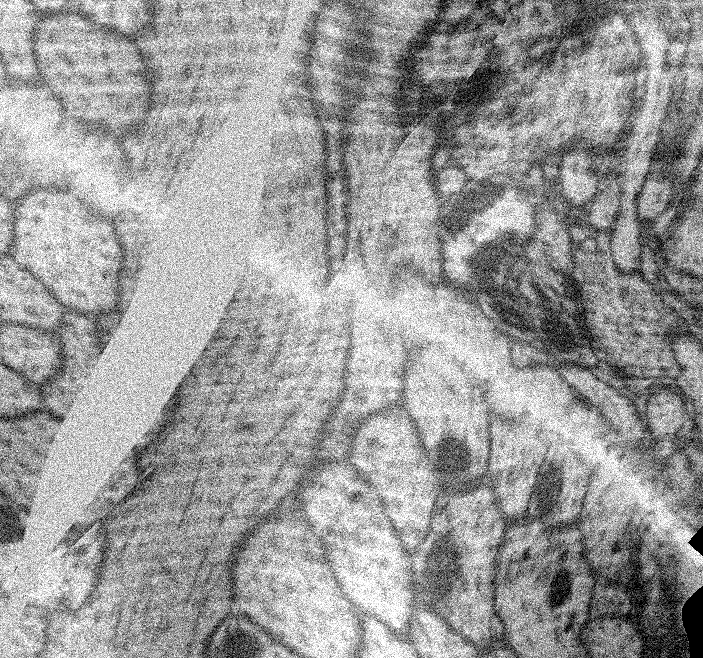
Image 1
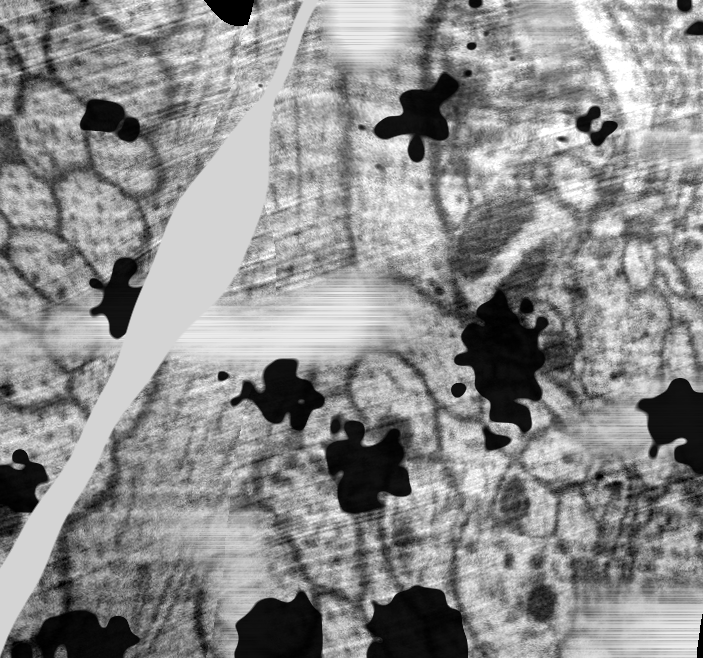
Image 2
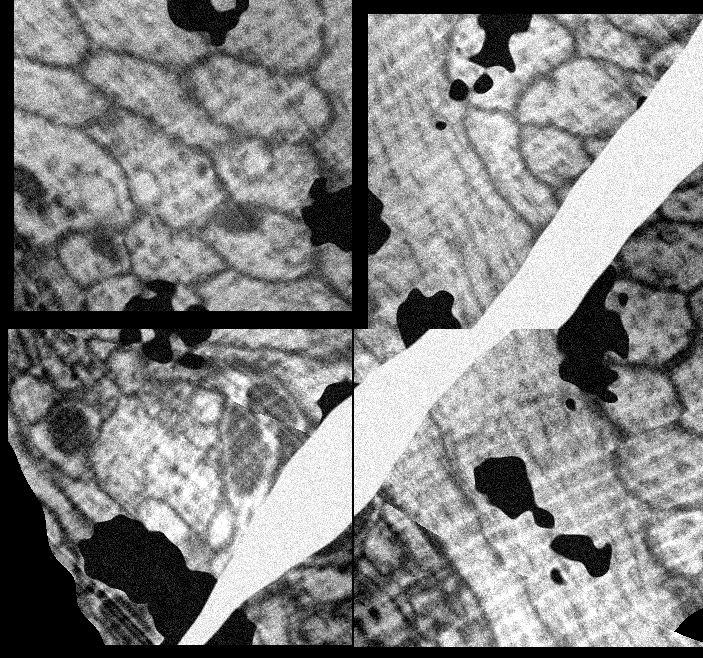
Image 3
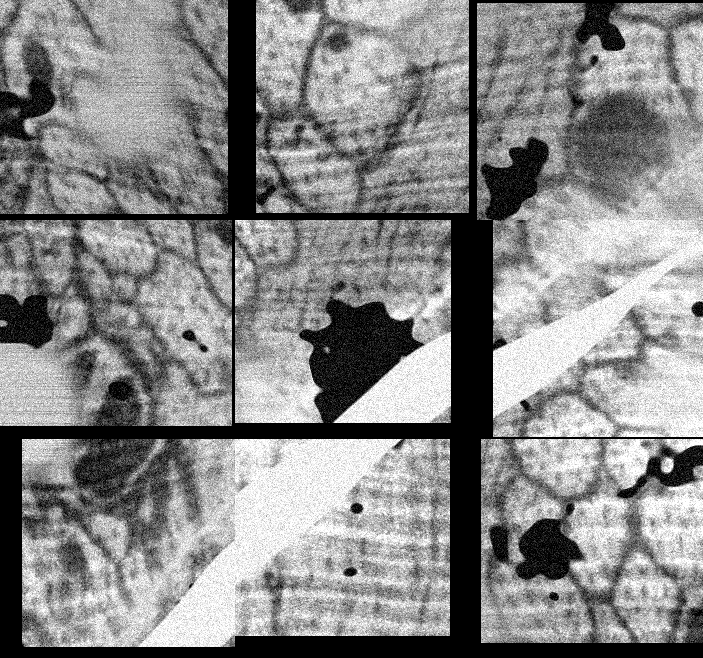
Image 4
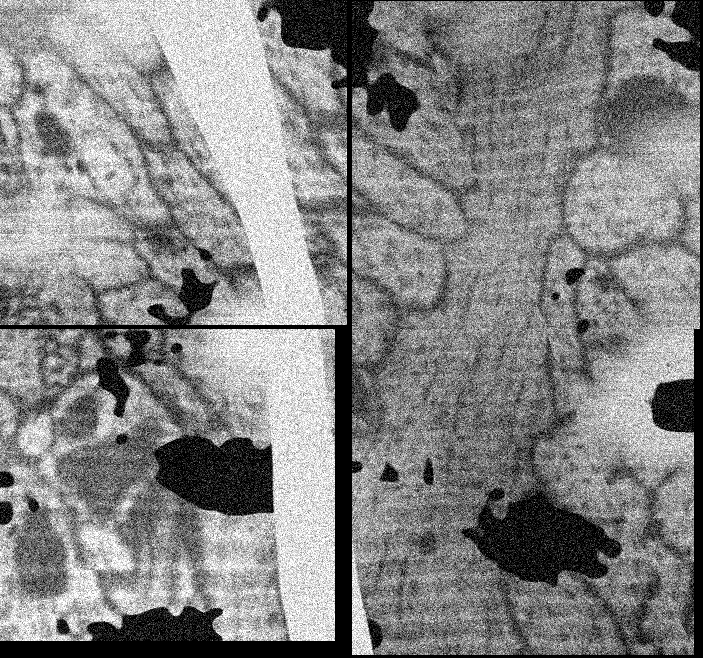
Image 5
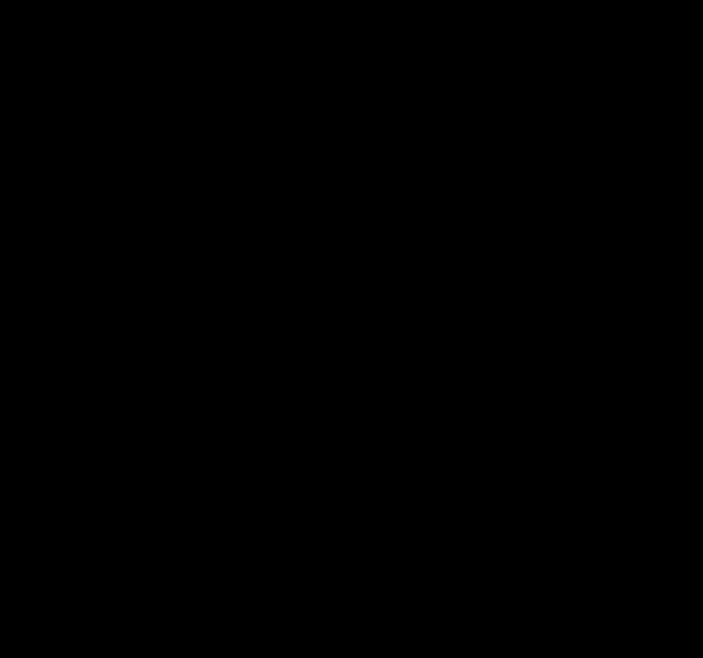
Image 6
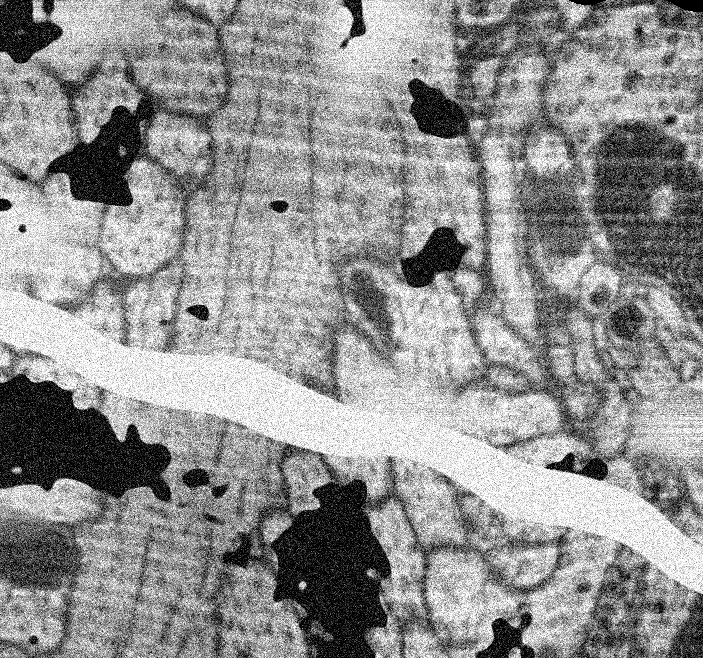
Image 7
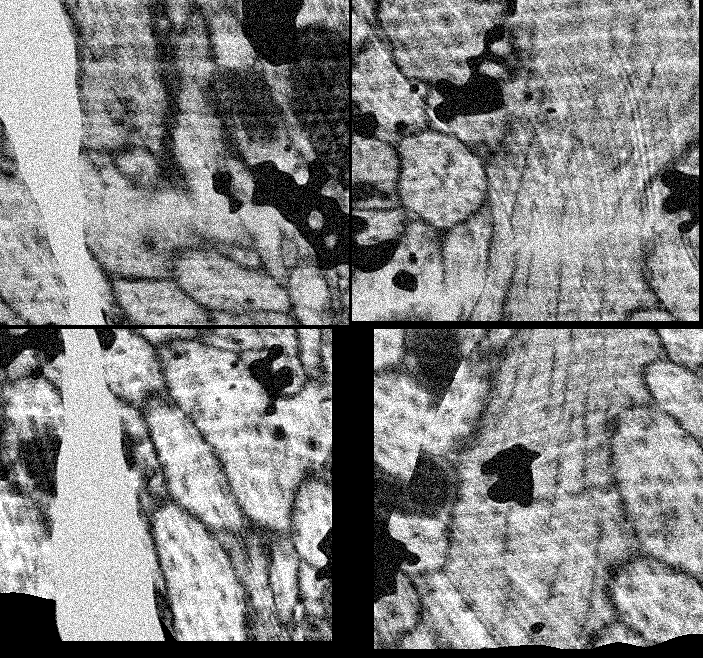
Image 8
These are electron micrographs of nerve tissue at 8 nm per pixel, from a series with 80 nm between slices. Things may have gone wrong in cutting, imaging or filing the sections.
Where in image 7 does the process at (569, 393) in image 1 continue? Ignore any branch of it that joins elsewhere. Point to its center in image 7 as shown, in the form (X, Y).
(501, 421)

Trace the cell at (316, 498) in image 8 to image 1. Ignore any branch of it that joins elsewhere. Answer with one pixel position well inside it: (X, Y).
(619, 648)

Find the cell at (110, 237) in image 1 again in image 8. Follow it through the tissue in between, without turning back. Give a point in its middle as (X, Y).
(445, 181)

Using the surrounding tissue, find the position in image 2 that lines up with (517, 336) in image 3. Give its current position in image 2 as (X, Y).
(243, 276)

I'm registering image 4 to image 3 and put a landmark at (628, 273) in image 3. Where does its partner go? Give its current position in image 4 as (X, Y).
(573, 390)

